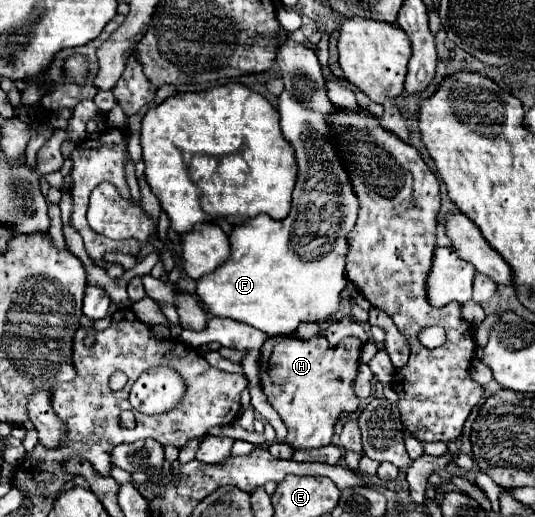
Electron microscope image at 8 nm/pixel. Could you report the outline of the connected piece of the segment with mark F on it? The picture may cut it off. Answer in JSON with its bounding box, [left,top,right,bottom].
[196,37,360,337]

